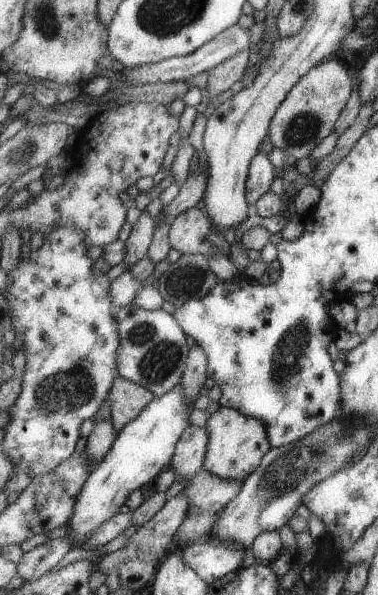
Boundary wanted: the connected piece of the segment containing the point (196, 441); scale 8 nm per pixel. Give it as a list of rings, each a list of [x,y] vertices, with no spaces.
[[[190,425],[189,429],[186,429],[182,440],[177,444],[177,450],[170,465],[175,471],[176,478],[188,483],[196,473],[204,469],[209,440],[210,435],[206,426]]]

